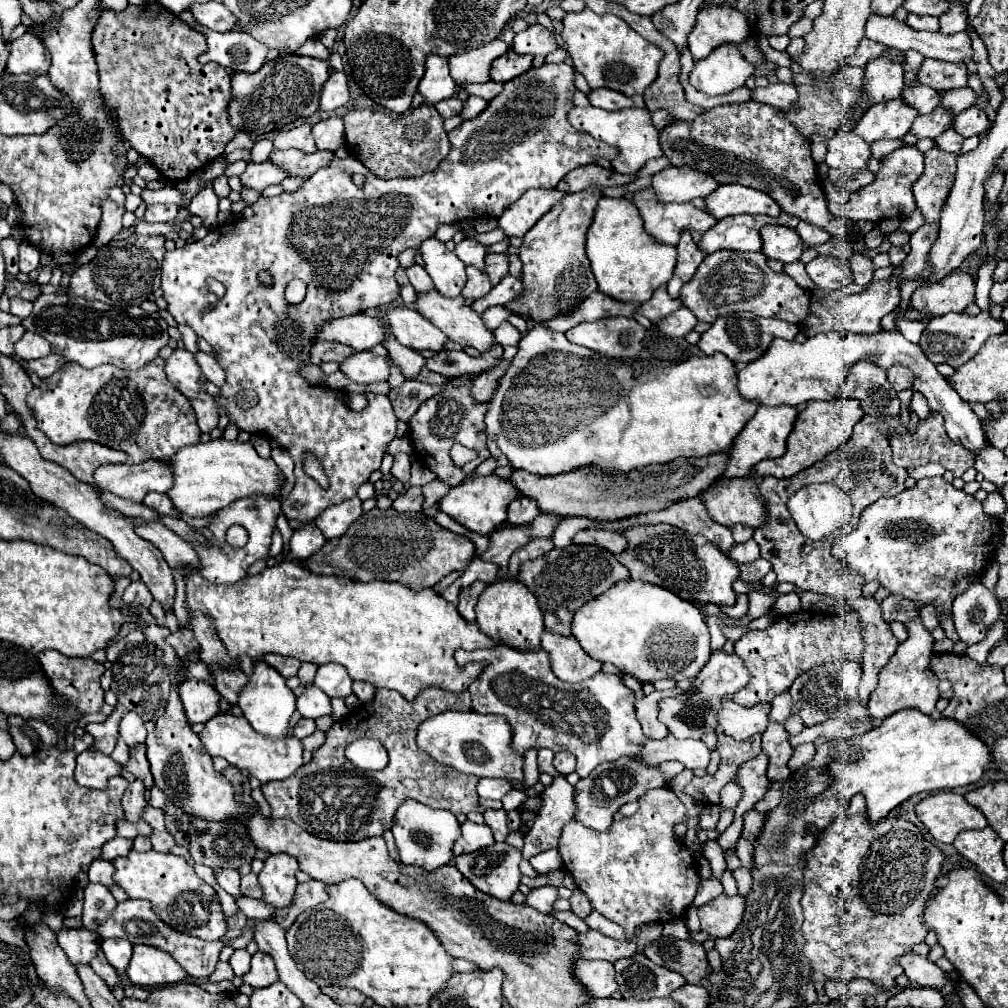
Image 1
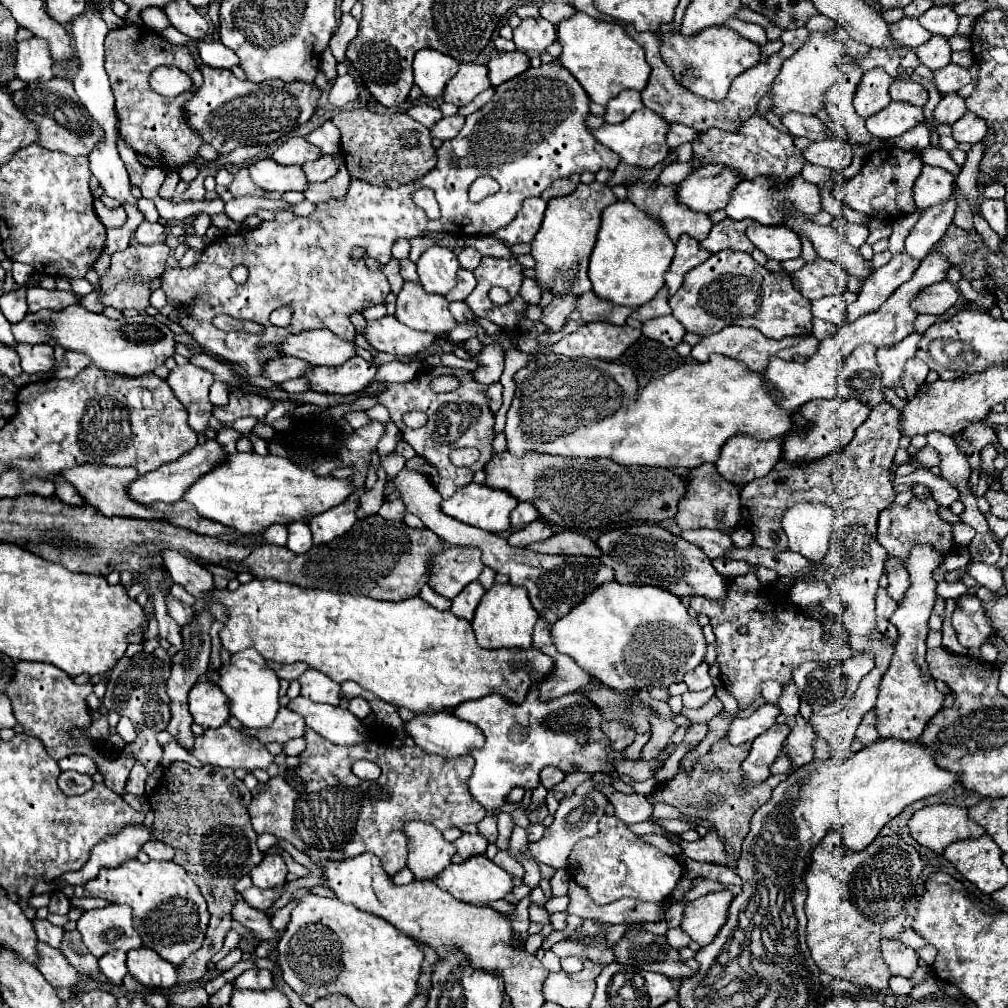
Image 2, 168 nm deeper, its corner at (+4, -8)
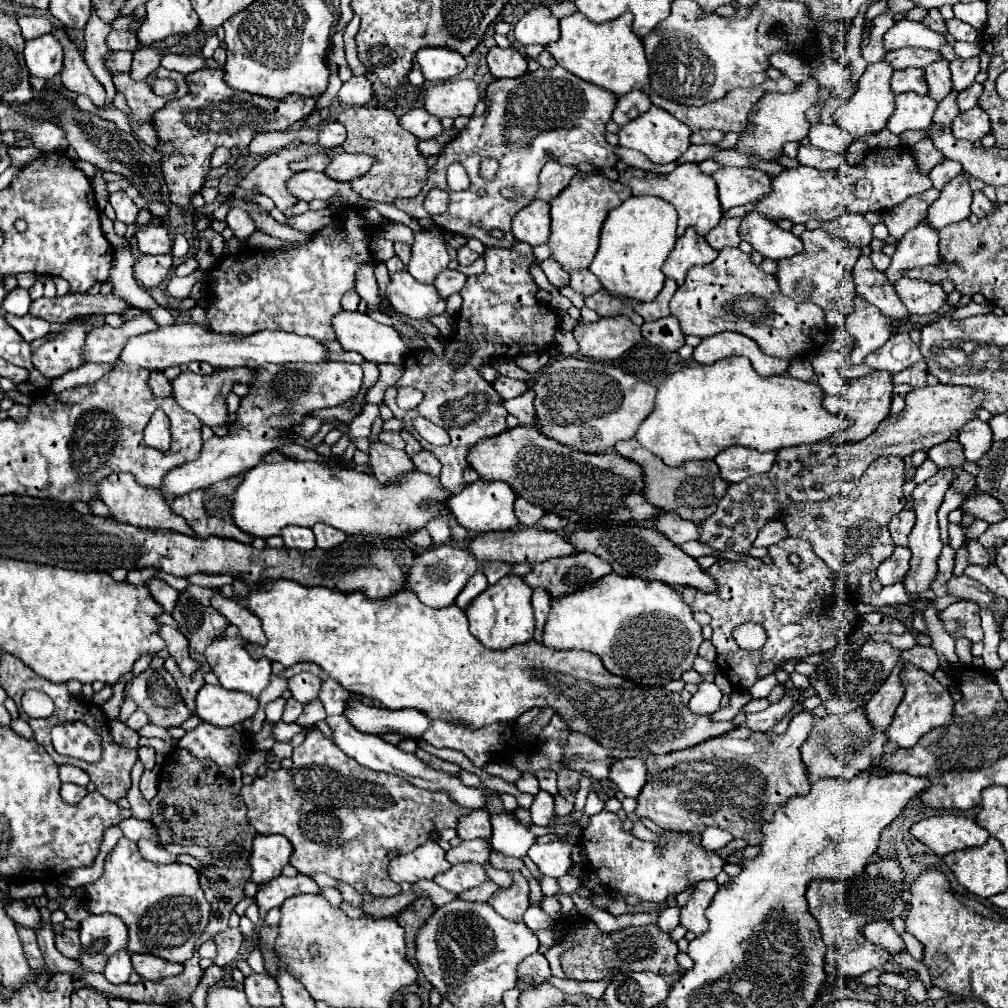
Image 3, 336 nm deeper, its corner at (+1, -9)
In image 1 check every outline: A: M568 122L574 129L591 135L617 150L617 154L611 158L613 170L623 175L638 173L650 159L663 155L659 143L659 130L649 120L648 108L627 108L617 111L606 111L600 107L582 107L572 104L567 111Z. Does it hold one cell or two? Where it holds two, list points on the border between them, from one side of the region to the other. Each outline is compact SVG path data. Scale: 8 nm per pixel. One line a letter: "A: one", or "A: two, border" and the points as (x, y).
A: one

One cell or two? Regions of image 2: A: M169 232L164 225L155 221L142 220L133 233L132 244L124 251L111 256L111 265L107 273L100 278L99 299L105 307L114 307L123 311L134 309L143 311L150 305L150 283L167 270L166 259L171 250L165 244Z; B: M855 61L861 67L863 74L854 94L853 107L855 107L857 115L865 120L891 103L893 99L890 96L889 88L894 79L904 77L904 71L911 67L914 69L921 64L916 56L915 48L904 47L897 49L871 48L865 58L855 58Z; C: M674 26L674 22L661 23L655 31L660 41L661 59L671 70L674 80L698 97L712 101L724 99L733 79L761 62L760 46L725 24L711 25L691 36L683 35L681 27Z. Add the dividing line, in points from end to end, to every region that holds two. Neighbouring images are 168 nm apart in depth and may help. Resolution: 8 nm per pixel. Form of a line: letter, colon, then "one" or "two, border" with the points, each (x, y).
A: two, border (132, 241), (134, 240), (146, 245), (151, 245), (155, 242), (164, 243)
B: two, border (863, 72), (869, 68), (881, 67), (893, 79)
C: one

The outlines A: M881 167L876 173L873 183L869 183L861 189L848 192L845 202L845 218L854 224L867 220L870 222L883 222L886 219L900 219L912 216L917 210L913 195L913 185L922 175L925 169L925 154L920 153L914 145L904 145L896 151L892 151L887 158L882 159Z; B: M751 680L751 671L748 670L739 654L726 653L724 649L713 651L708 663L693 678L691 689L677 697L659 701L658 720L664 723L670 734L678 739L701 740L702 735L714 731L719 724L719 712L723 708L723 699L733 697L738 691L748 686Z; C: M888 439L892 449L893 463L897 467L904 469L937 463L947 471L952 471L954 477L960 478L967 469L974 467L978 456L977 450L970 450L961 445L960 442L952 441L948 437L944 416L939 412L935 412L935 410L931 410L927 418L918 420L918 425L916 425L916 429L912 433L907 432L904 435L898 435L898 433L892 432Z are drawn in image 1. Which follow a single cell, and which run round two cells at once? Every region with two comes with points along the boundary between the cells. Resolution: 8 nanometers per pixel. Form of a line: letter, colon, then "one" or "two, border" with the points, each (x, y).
A: one
B: one
C: one

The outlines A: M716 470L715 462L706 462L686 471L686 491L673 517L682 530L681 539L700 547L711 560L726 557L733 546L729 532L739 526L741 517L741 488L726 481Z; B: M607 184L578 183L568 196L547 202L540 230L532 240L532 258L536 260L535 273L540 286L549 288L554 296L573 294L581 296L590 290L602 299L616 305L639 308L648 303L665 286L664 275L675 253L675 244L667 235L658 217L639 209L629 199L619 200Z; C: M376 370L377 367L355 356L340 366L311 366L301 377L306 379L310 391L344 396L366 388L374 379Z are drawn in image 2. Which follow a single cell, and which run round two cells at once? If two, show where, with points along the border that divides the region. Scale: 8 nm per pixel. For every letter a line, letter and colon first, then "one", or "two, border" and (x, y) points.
A: two, border (682, 530), (706, 527), (728, 532)
B: two, border (617, 201), (610, 204), (600, 215), (600, 224), (587, 265), (587, 277), (592, 289)
C: one

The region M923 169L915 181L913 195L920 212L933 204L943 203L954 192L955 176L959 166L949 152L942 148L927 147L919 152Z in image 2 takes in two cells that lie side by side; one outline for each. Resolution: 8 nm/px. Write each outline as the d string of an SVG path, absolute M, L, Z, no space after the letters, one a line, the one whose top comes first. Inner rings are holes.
M930 146L922 150L922 152L919 152L919 154L923 164L941 167L941 169L946 169L946 171L949 171L954 176L959 175L959 166L955 163L949 152L942 148L937 149L936 147Z
M923 164L923 169L915 181L913 195L920 212L933 204L943 203L954 192L955 176L946 169Z

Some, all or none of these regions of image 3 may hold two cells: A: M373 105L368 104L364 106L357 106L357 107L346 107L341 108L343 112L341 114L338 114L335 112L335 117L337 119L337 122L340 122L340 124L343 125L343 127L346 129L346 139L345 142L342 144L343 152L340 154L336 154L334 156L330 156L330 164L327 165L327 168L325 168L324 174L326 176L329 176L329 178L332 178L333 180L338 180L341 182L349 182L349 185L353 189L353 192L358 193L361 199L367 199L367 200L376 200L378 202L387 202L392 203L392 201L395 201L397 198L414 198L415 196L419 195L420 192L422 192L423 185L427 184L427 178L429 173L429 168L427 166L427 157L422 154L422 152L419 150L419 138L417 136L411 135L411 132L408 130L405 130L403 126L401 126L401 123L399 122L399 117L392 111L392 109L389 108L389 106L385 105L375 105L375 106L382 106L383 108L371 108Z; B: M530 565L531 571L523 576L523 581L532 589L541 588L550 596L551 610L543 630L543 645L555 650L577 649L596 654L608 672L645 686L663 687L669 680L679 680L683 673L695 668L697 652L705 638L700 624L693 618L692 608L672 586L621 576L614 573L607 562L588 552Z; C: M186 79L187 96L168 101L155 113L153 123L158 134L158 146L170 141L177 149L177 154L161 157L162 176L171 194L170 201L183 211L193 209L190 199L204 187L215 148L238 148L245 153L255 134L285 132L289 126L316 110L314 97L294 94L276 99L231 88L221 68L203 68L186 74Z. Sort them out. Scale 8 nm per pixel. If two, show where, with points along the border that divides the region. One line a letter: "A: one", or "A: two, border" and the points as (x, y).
A: two, border (343, 151), (365, 153), (372, 159), (370, 167), (364, 173), (348, 181)
B: two, border (613, 572), (599, 577), (586, 588), (550, 601)
C: one

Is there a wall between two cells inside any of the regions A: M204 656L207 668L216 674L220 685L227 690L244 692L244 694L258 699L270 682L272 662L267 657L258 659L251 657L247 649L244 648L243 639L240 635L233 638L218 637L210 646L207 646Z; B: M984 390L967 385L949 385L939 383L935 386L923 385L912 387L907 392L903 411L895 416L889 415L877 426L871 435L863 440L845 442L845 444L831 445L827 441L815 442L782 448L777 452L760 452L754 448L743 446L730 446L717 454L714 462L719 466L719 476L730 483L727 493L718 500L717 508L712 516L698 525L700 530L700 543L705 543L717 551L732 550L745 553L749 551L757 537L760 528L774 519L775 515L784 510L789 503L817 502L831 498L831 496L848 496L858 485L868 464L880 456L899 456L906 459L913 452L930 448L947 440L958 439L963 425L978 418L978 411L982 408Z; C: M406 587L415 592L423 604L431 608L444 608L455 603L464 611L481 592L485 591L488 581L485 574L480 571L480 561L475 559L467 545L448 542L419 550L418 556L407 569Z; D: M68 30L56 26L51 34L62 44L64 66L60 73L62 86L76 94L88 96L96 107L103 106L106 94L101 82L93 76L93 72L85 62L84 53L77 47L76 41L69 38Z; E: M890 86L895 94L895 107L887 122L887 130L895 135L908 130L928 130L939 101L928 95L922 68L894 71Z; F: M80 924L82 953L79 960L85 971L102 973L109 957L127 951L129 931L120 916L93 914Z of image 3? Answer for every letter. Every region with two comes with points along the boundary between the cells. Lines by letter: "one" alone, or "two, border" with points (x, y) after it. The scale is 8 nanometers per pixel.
A: one
B: two, border (777, 452), (772, 466), (766, 472), (751, 475), (730, 484)
C: two, border (479, 571), (475, 572), (467, 580), (454, 602)
D: one
E: two, border (895, 95), (907, 91), (927, 95)
F: one

